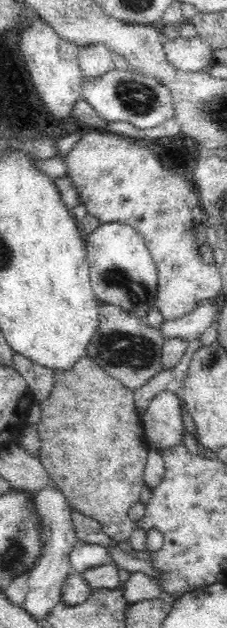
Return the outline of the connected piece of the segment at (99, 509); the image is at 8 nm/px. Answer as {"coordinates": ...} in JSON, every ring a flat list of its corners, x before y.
{"coordinates":[[85,356,73,366,73,370,55,370,55,388,51,396,39,404,41,406,41,422,35,424,43,438,43,450,39,460,51,474,53,482,65,494,67,504,85,516,99,520,105,534,123,542,133,534,133,522,129,518,129,508,141,502,141,492,145,484,145,464,149,456,149,440,145,436,143,418,137,414,133,392,125,388,121,382,105,374,93,358]]}

